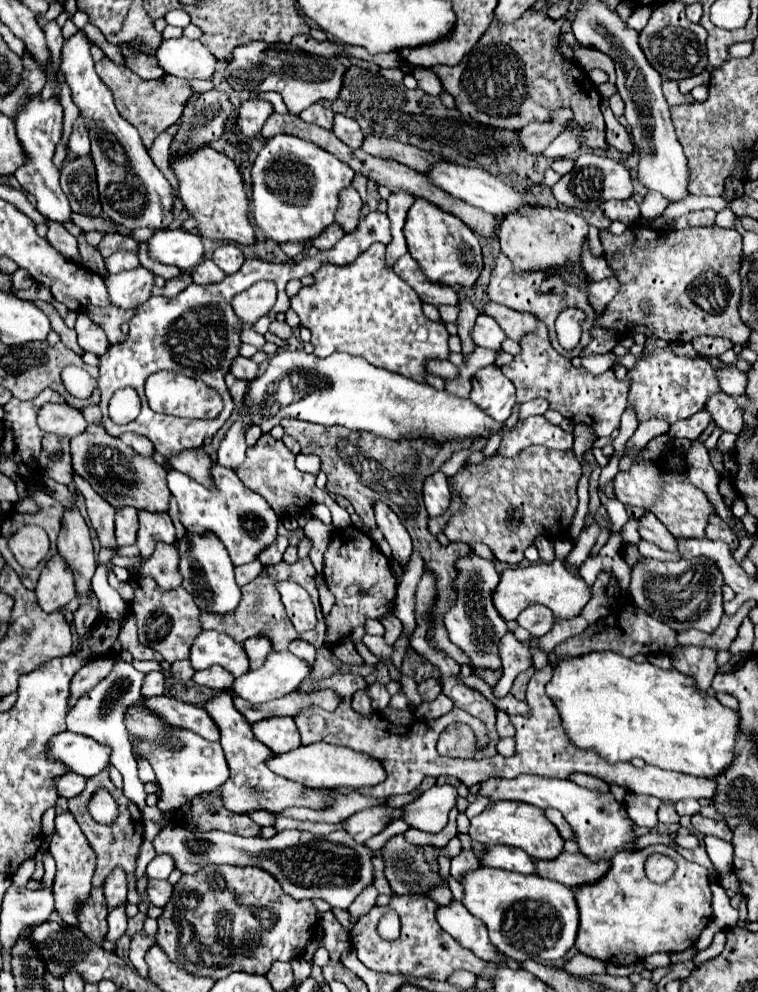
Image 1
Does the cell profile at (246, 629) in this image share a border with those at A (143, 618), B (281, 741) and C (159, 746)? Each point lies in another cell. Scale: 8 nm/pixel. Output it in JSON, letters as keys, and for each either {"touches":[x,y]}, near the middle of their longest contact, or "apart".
{"A":{"touches":[200,620]},"B":"apart","C":"apart"}

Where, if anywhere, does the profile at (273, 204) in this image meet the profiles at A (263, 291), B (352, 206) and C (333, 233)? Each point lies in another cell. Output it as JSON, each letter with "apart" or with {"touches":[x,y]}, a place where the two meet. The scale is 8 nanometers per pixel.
{"A":"apart","B":{"touches":[338,201]},"C":{"touches":[323,230]}}

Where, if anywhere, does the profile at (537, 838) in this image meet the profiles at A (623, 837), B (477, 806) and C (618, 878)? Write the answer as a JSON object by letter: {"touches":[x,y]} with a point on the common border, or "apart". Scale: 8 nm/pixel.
{"A":{"touches":[519,801]},"B":{"touches":[481,812]},"C":"apart"}

